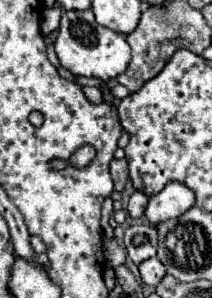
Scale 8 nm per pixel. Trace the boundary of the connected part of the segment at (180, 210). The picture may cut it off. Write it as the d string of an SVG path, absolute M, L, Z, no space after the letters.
M168 183L160 193L152 195L146 207L146 217L152 225L184 215L194 205L194 193L182 183Z

